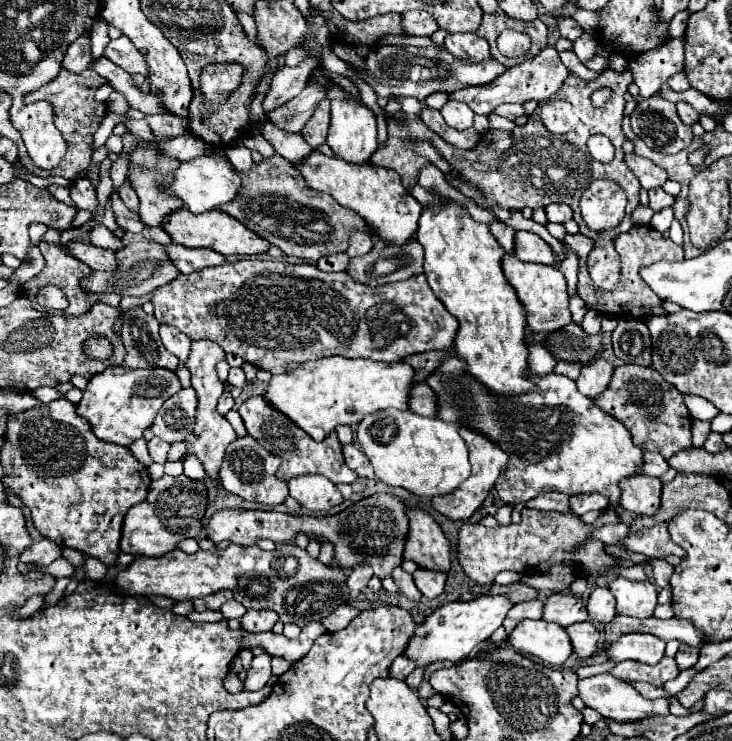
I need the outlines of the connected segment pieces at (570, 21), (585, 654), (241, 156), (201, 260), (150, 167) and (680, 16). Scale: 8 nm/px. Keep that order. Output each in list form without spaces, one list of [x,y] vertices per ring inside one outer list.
[[[559,17],[559,31],[561,31],[561,37],[569,41],[575,41],[577,37],[583,35],[583,27],[573,17]]]
[[[585,621],[585,623],[575,623],[575,625],[569,625],[567,629],[567,635],[571,639],[571,645],[573,645],[573,653],[585,661],[589,657],[595,655],[597,651],[597,643],[599,643],[599,629],[595,627],[595,623],[591,621]]]
[[[235,143],[235,145],[231,145],[231,147],[229,147],[225,153],[227,153],[229,161],[233,163],[233,167],[235,167],[237,171],[241,171],[241,173],[247,173],[247,169],[251,169],[251,165],[253,165],[251,151],[249,151],[247,147],[243,147],[241,143]]]
[[[177,243],[167,245],[167,253],[175,261],[177,269],[185,275],[197,269],[203,269],[203,267],[219,267],[227,263],[227,259],[221,253],[215,253],[211,249],[191,249],[191,247],[183,247]]]
[[[147,143],[147,145],[137,145],[131,153],[129,153],[129,175],[127,181],[131,183],[131,187],[135,189],[141,207],[139,207],[139,215],[141,221],[147,227],[153,225],[161,225],[161,221],[173,213],[175,209],[183,207],[183,201],[179,201],[177,197],[171,197],[169,193],[159,193],[159,185],[167,185],[167,181],[171,181],[171,173],[181,165],[179,159],[169,157],[163,153],[163,149],[159,147],[159,143]]]
[[[681,11],[681,13],[677,13],[677,15],[671,19],[671,23],[669,23],[671,39],[683,35],[683,29],[685,29],[685,23],[687,23],[687,17],[689,17],[689,13],[687,13],[687,11]]]

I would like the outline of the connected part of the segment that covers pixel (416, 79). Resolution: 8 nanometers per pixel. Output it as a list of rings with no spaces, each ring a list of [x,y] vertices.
[[[381,45],[379,49],[373,49],[365,57],[365,71],[359,73],[379,97],[389,95],[403,95],[403,97],[415,97],[423,101],[427,95],[435,91],[453,93],[471,85],[483,85],[499,77],[505,67],[497,61],[483,61],[483,63],[469,63],[463,59],[453,57],[451,53],[437,51],[437,49],[421,49],[421,47],[409,47],[413,49],[413,55],[405,51],[407,47],[395,47],[395,45]]]

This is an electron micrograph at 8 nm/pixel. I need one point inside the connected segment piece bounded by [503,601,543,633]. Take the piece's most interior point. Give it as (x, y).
(532, 609)

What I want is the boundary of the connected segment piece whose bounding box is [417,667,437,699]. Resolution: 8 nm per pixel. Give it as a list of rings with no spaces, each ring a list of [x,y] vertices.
[[[429,667],[427,671],[425,671],[425,677],[423,677],[423,681],[421,681],[421,685],[419,685],[419,695],[423,697],[423,699],[429,699],[429,697],[435,697],[437,695],[437,691],[429,685],[429,675],[433,673],[433,667]]]

